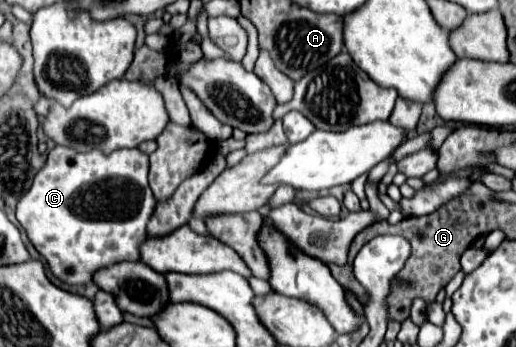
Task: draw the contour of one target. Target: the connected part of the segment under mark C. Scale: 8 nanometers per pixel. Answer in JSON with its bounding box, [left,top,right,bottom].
[16,145,156,285]

